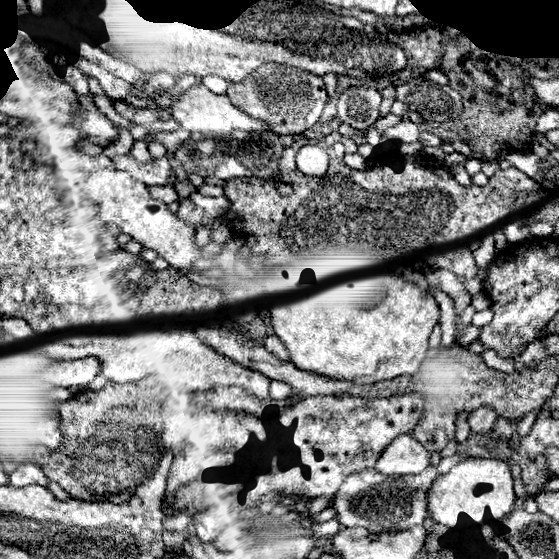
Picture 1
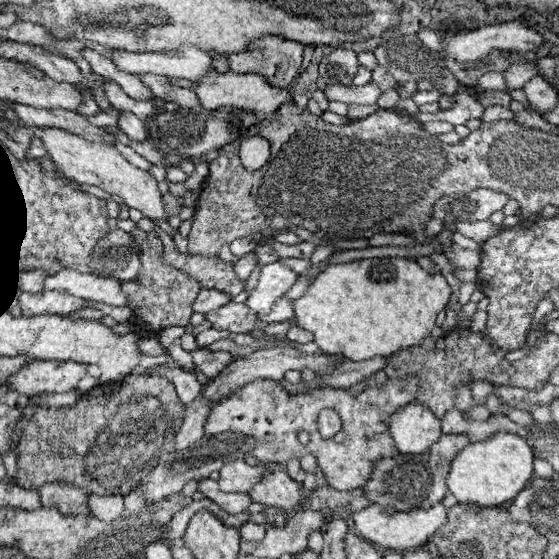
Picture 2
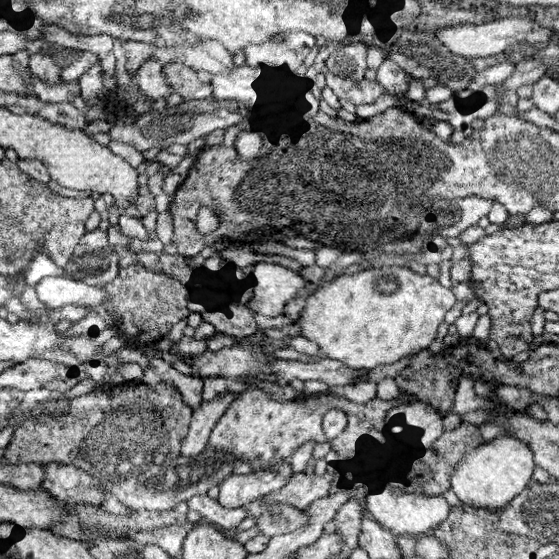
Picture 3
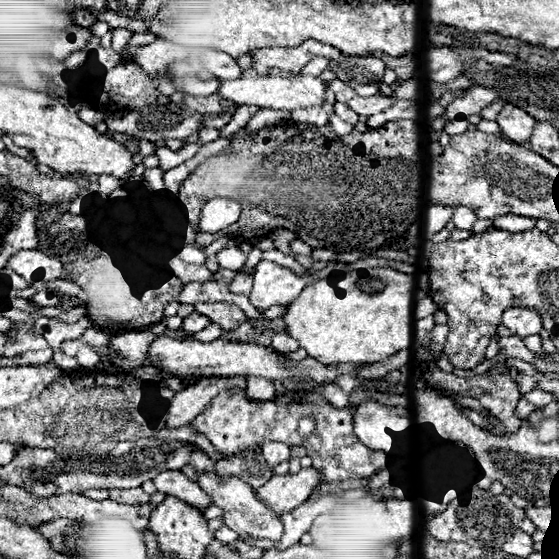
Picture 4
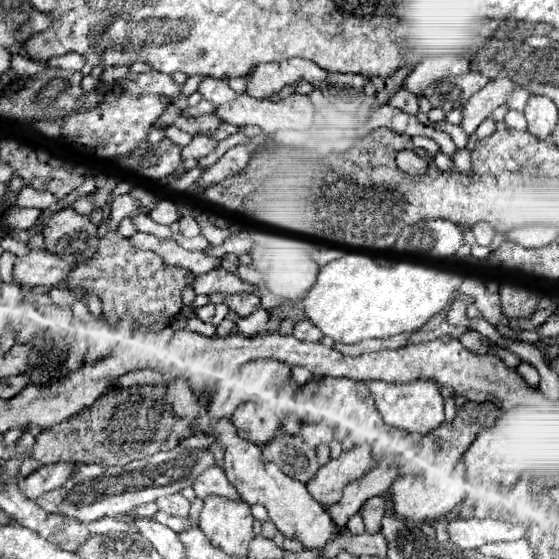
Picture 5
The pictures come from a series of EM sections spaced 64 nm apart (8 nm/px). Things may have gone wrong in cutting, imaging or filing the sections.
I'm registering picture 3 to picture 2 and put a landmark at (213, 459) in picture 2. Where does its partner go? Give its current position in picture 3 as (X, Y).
(213, 476)

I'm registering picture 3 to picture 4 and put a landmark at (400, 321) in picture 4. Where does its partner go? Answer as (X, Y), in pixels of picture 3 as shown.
(418, 318)

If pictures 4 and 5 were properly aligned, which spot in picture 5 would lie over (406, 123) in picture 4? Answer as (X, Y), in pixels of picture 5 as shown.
(385, 133)

